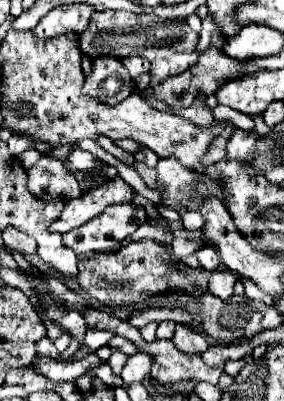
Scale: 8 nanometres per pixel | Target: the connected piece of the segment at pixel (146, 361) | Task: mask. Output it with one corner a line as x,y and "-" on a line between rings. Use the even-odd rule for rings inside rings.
137,352
131,356
131,360
127,362
127,366
121,370
121,378
125,384
131,382
143,382
149,376
151,364
153,364
153,356
145,354
145,352

